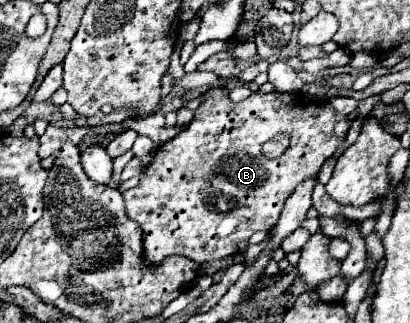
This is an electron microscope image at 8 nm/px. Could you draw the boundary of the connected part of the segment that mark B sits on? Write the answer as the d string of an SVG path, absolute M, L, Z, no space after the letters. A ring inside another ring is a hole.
M221 84L211 86L203 94L203 102L199 104L191 124L175 138L159 146L139 184L122 193L125 214L135 220L143 230L143 248L147 254L147 264L157 266L173 254L185 256L197 264L205 264L211 260L221 260L225 256L245 252L247 242L255 232L269 232L277 224L281 208L295 190L295 186L319 172L323 162L335 154L339 142L347 136L349 128L349 116L337 114L327 102L309 100L307 96L297 92L253 92L249 98L235 104L229 100L229 94ZM279 132L291 134L291 144L283 156L269 160L261 154L261 146L267 138L273 138Z

